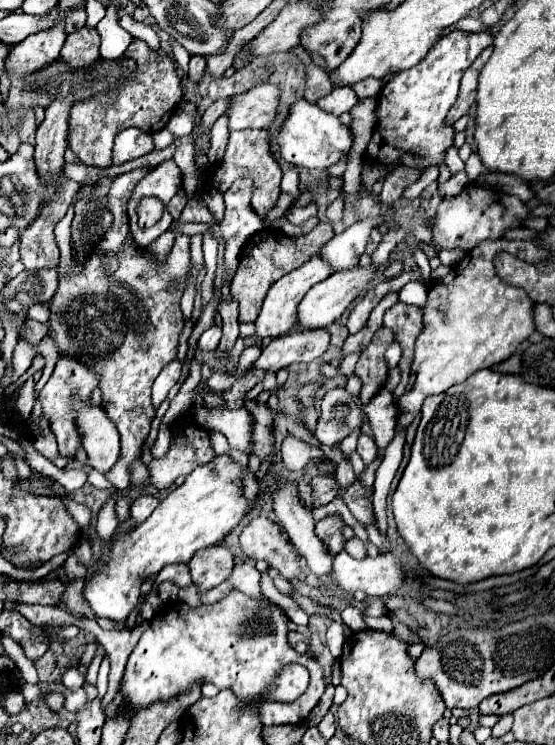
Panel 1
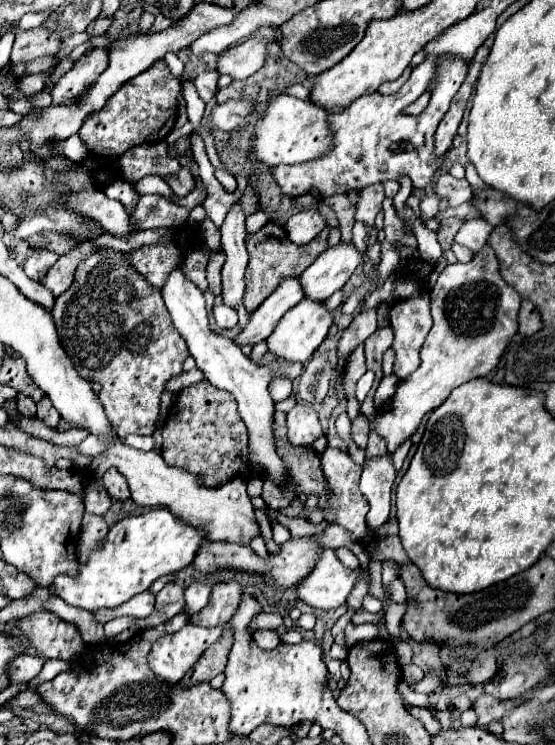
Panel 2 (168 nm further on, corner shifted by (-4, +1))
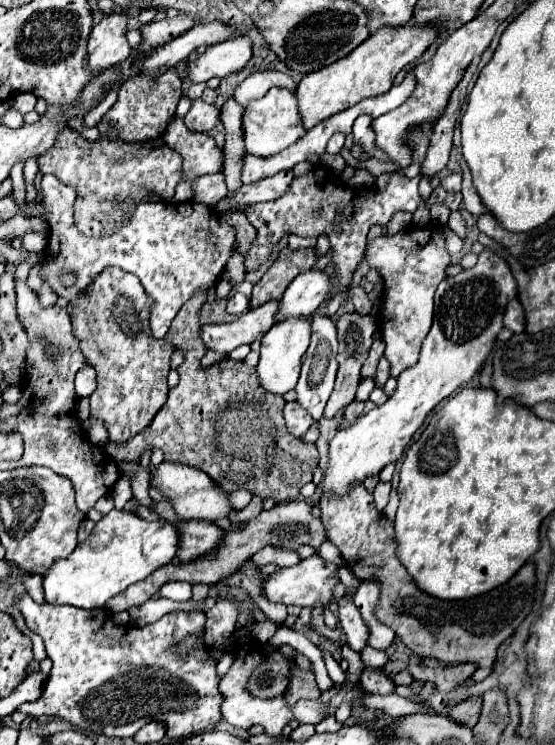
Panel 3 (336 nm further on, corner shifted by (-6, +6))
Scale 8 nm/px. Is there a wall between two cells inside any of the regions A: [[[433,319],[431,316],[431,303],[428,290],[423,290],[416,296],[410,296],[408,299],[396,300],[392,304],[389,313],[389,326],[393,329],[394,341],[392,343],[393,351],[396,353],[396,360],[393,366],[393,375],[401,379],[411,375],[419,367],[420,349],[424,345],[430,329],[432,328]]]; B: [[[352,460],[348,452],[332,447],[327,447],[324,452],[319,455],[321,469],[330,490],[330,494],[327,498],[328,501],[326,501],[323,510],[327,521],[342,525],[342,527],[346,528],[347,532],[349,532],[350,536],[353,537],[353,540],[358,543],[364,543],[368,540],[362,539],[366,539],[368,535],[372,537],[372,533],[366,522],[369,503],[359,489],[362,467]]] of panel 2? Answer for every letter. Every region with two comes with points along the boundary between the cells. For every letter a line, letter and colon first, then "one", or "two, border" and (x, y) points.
A: one
B: one

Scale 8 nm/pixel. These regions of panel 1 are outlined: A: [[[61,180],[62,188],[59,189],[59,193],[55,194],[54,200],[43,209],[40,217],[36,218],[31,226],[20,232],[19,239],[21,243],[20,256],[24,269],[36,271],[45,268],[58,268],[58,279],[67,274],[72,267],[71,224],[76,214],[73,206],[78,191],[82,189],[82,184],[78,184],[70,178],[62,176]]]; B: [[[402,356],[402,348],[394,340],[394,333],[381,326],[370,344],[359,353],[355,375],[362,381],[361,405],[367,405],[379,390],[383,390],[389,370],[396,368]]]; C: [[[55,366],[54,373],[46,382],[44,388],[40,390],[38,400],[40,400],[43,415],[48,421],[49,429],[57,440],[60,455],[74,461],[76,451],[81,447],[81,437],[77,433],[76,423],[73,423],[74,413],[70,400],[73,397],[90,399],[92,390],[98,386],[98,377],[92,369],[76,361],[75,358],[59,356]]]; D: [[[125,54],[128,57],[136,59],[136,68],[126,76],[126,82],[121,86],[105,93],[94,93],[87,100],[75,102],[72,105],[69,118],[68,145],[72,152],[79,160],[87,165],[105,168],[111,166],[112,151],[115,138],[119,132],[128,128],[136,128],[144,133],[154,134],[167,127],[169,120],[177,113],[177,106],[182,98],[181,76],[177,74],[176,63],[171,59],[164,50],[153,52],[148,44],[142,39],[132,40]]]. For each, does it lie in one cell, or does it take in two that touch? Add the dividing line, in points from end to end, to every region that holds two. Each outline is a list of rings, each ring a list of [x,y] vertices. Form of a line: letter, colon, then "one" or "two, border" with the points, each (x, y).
A: two, border (75, 197), (67, 207), (65, 214), (53, 227), (53, 238), (59, 251), (57, 267)
B: two, border (394, 340), (383, 352), (383, 358), (389, 369)
C: one
D: one

